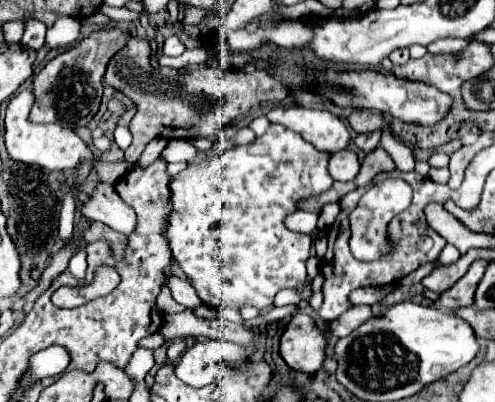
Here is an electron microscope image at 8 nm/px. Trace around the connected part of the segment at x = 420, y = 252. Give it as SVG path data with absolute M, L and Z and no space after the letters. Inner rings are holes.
M394 170L392 172L392 178L402 178L406 180L412 190L414 190L414 198L412 198L412 204L400 212L390 224L388 224L388 230L392 232L390 236L394 238L396 246L396 252L378 260L378 262L360 262L352 256L350 248L348 248L348 240L350 240L350 224L348 224L348 214L356 208L360 196L366 192L366 188L358 188L354 192L348 192L342 200L340 200L340 214L338 218L334 220L334 224L328 228L328 252L324 256L324 266L322 266L322 274L324 274L324 304L318 312L318 316L324 320L324 322L330 322L334 318L338 318L344 310L348 310L352 304L348 302L348 294L356 288L364 288L364 286L388 286L388 284L394 284L398 280L402 280L404 276L408 276L410 272L418 270L422 264L426 262L432 262L438 258L438 254L442 252L442 248L446 246L446 240L434 232L428 222L426 222L426 214L424 214L424 208L432 202L436 204L444 204L448 198L452 198L452 190L446 186L446 184L438 184L434 182L432 178L428 176L420 176L416 172L400 172L400 170Z

